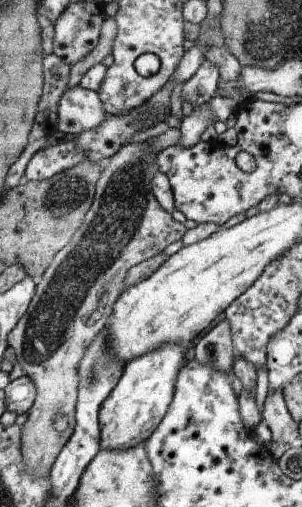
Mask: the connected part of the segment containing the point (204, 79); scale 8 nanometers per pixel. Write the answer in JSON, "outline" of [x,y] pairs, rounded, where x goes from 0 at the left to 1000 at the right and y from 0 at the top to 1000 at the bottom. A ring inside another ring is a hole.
{"outline":[[[682,118],[669,134],[606,166],[599,189],[609,197],[626,197],[642,211],[669,209],[715,185],[725,162],[728,134],[695,118]]]}

